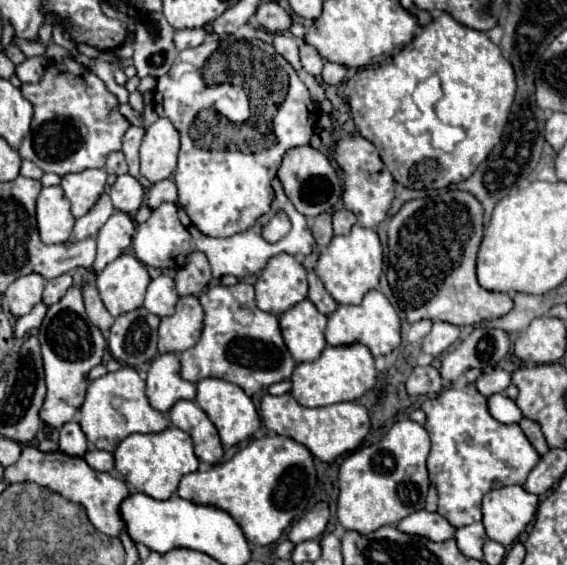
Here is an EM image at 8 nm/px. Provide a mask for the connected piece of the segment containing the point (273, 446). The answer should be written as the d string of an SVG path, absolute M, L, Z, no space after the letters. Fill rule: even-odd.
M266 435L250 441L248 447L240 449L226 463L184 475L178 485L178 495L194 503L224 509L240 525L250 545L270 545L306 509L314 485L316 469L312 453L290 437Z

